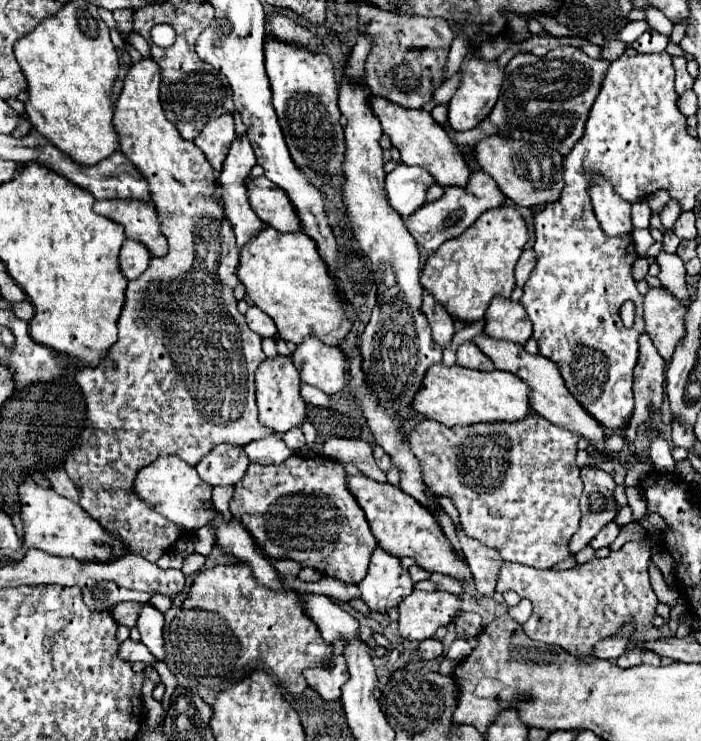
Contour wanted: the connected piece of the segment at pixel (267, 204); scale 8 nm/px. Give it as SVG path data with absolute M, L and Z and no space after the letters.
M265 176L261 178L247 178L247 192L249 202L255 214L279 232L299 232L299 214L295 206L287 200L287 192L283 192L277 184L271 184Z

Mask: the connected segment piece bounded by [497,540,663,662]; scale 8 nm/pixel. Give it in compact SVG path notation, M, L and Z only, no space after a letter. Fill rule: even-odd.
M645 540L637 542L627 542L621 550L611 552L607 558L593 558L587 564L581 564L571 570L535 570L525 564L515 564L515 562L505 562L499 572L499 582L497 582L497 592L505 590L515 590L521 598L529 598L533 602L533 614L531 618L523 624L527 636L533 640L545 642L545 644L559 644L573 656L577 656L583 662L595 662L595 644L599 640L615 636L623 624L633 622L633 634L629 636L629 642L655 642L663 638L661 630L651 624L655 616L655 608L659 604L655 590L649 582L647 566L649 566L649 556L651 556L651 546Z

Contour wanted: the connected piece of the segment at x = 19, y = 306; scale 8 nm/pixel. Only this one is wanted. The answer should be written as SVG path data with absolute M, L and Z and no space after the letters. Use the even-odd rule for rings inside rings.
M25 300L25 302L17 302L15 306L13 306L13 312L15 312L15 316L19 316L21 320L31 320L33 318L33 306Z

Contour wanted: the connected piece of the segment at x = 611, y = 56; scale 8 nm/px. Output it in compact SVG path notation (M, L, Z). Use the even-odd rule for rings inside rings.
M615 32L609 34L609 36L607 36L607 42L603 44L603 54L601 54L601 58L613 62L613 60L619 58L623 52L625 52L625 44L615 38Z

